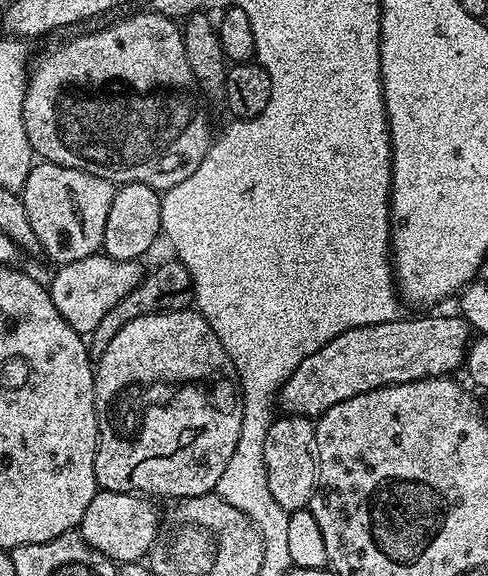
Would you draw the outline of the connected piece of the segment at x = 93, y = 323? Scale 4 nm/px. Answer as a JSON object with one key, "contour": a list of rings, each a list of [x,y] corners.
{"contour":[[[95,254],[88,258],[80,258],[76,262],[68,262],[57,269],[51,280],[48,280],[50,297],[60,310],[64,322],[72,326],[72,330],[89,334],[100,326],[100,318],[120,302],[142,281],[144,268],[138,260],[117,260],[105,254]]]}

